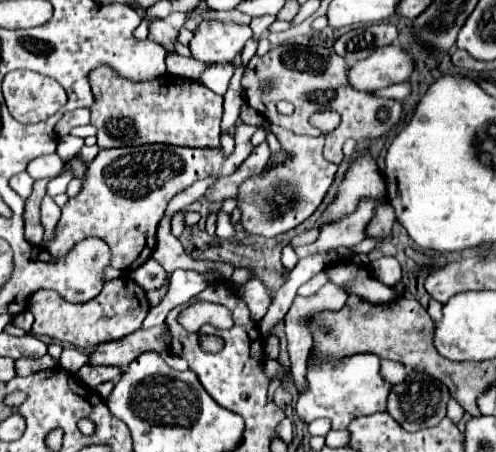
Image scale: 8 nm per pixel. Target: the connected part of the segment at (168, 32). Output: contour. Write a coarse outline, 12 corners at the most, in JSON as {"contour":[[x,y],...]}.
{"contour":[[149,20],[149,38],[173,52],[177,28],[169,22]]}

